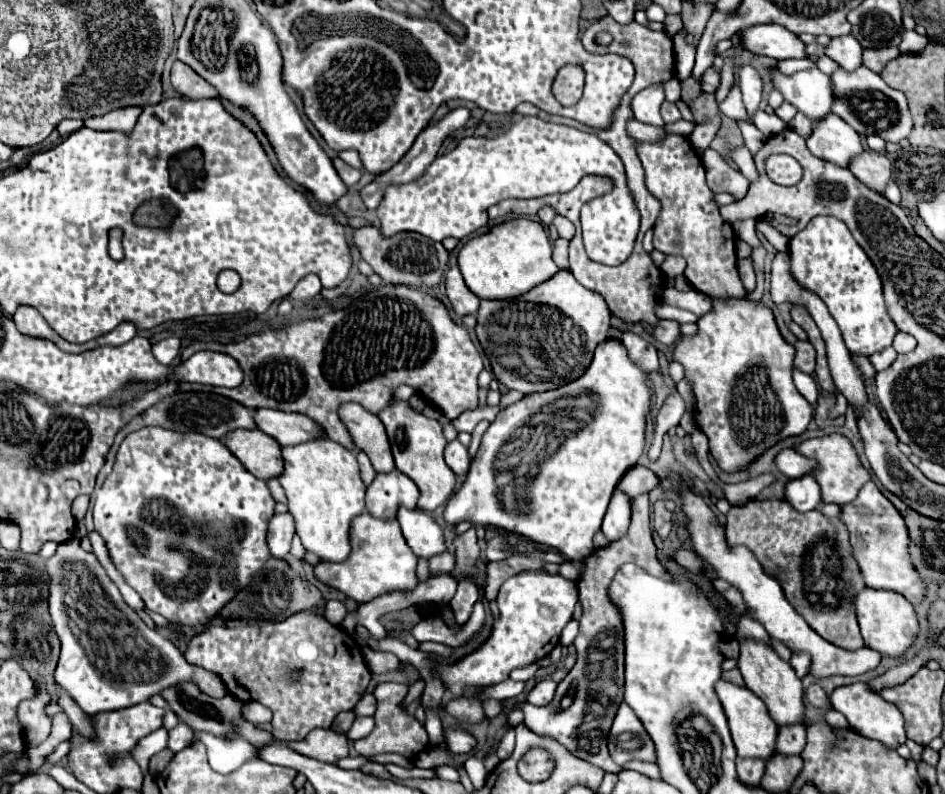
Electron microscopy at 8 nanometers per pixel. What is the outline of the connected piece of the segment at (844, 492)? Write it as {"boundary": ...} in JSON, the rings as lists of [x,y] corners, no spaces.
{"boundary":[[[829,435],[823,439],[809,439],[803,441],[801,445],[795,447],[801,455],[817,459],[819,461],[819,471],[813,475],[817,479],[817,483],[821,485],[821,493],[823,493],[823,503],[835,503],[835,505],[845,505],[849,501],[853,501],[859,493],[859,489],[871,479],[871,475],[865,471],[865,467],[859,463],[855,449],[851,445],[851,441],[843,435]]]}

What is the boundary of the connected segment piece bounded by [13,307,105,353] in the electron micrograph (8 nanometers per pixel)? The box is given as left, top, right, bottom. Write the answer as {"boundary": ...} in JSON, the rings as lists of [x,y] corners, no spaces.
{"boundary":[[[19,307],[17,313],[13,315],[13,321],[17,325],[17,329],[29,337],[35,337],[35,339],[49,339],[53,341],[61,351],[67,351],[67,353],[83,353],[83,351],[89,351],[89,349],[95,349],[99,345],[105,343],[105,335],[101,339],[93,339],[85,345],[73,345],[65,339],[61,339],[47,323],[45,319],[39,315],[39,311],[35,311],[33,307]]]}

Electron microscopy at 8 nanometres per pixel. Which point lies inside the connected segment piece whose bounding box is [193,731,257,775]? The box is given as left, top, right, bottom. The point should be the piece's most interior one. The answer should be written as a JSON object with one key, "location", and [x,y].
{"location":[226,754]}

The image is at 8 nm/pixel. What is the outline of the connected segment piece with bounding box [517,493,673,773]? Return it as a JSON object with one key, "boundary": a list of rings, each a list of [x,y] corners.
{"boundary":[[[643,493],[631,499],[631,525],[625,537],[613,541],[609,547],[595,549],[585,559],[585,571],[577,581],[579,603],[583,615],[579,619],[579,635],[573,645],[577,649],[577,663],[558,683],[557,693],[553,701],[545,707],[533,707],[531,703],[519,703],[517,707],[525,713],[525,725],[537,735],[555,737],[561,745],[565,745],[575,757],[581,757],[607,773],[619,773],[623,767],[617,767],[607,751],[607,733],[617,713],[617,707],[623,701],[623,657],[625,657],[625,633],[621,623],[621,613],[613,603],[609,603],[609,583],[613,575],[623,563],[635,563],[647,573],[673,579],[665,567],[659,563],[655,553],[655,543],[651,539],[649,529],[649,495]]]}

